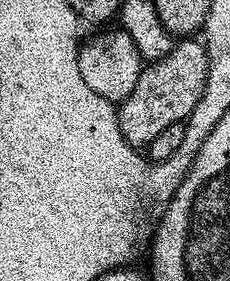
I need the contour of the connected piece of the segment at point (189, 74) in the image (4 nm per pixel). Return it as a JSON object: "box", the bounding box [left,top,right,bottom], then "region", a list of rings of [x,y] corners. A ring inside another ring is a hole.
{"box":[118,37,207,149],"region":[[[183,37],[172,46],[171,52],[165,57],[148,62],[137,77],[133,91],[118,104],[119,129],[121,137],[130,147],[136,149],[146,148],[147,144],[163,132],[169,125],[186,121],[189,113],[193,113],[193,105],[201,101],[201,93],[207,84],[207,49],[198,38]]]}

